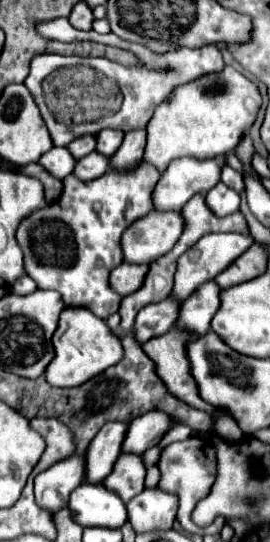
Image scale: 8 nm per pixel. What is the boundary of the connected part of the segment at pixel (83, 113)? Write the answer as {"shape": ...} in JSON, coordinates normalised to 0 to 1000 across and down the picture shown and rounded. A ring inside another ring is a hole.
{"shape":[[[241,31],[144,42],[137,54],[167,68],[196,68],[211,76],[359,76],[389,83],[426,83],[500,98],[530,113],[530,120],[515,124],[463,124],[381,105],[344,109],[344,105],[181,101],[181,98],[152,105],[122,105],[93,157],[122,172],[144,194],[152,216],[167,220],[204,268],[256,268],[285,253],[359,249],[389,234],[448,238],[448,242],[530,238],[544,223],[567,216],[574,197],[604,190],[648,161],[722,149],[767,135],[804,135],[811,127],[833,124],[819,94],[796,83],[752,83],[730,90],[663,87],[619,98],[567,98],[537,83],[463,76],[426,61],[367,65],[352,57],[270,54],[270,46]],[[233,57],[263,57],[256,68]],[[270,57],[278,57],[278,72],[270,72]],[[604,124],[626,124],[626,131],[596,131]]]}

